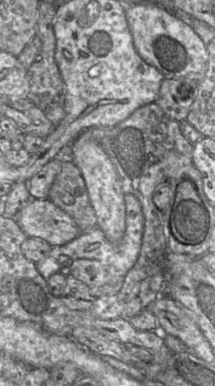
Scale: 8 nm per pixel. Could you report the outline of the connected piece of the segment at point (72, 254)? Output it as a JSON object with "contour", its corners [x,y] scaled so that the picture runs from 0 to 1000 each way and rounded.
{"contour":[[[614,503],[577,505],[586,549],[581,604],[549,630],[512,627],[460,588],[442,588],[405,604],[377,604],[335,624],[270,640],[242,640],[223,663],[163,681],[177,705],[209,723],[279,705],[293,692],[321,692],[358,671],[437,671],[479,684],[502,684],[553,699],[586,715],[595,702],[628,687],[651,658],[670,601],[670,557],[647,518]]]}

